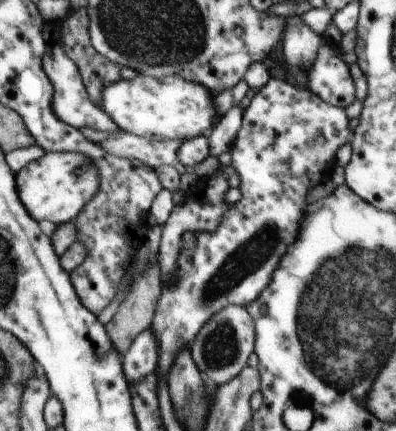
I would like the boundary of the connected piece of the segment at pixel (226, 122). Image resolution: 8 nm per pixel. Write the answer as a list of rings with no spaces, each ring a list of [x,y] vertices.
[[[233,106],[208,133],[207,138],[211,156],[217,157],[232,150],[242,126],[243,112],[241,106]]]

